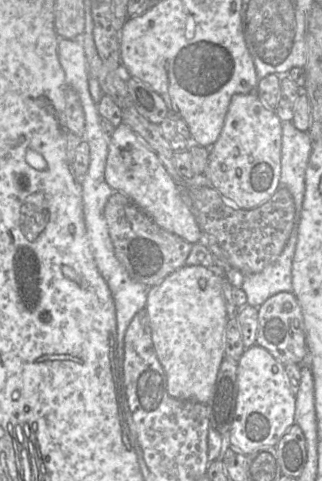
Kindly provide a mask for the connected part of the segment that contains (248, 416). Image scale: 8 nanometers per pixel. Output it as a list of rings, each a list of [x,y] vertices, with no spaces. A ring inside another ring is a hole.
[[[254,344],[246,348],[237,365],[238,396],[236,403],[236,419],[230,434],[231,446],[244,454],[249,454],[262,446],[275,446],[288,428],[295,424],[296,396],[288,381],[285,365],[277,360],[267,349]]]

